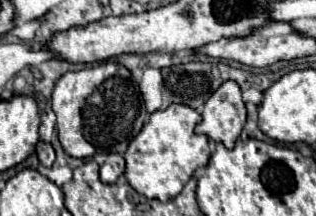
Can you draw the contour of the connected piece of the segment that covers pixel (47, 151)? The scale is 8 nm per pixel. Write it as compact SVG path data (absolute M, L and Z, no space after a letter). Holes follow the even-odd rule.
M38 142L35 148L35 153L38 157L40 164L45 164L45 166L51 166L55 162L56 154L51 144L44 144ZM49 158L49 160L47 160Z

